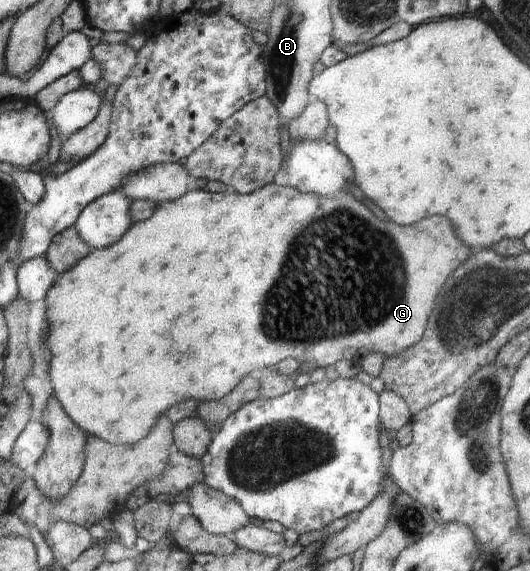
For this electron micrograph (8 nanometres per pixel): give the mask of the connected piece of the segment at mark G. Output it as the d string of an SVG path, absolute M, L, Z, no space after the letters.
M273 182L251 194L241 194L233 190L227 193L212 193L195 185L179 200L158 203L153 216L132 223L123 238L113 246L92 249L71 270L62 272L47 291L47 345L51 354L48 372L53 395L59 401L60 410L66 413L70 422L87 434L115 445L132 445L143 440L143 437L151 432L155 420L165 416L167 409L173 404L185 399L196 399L197 402L219 400L229 394L255 368L276 366L283 359L291 358L301 363L315 362L319 367L327 367L340 360L357 363L369 352L379 352L385 357L401 354L403 350L421 340L439 290L470 255L469 246L457 238L453 224L447 224L447 220L443 218L445 216L429 216L417 224L397 226L389 220L379 220L350 192L339 198L325 198Z

